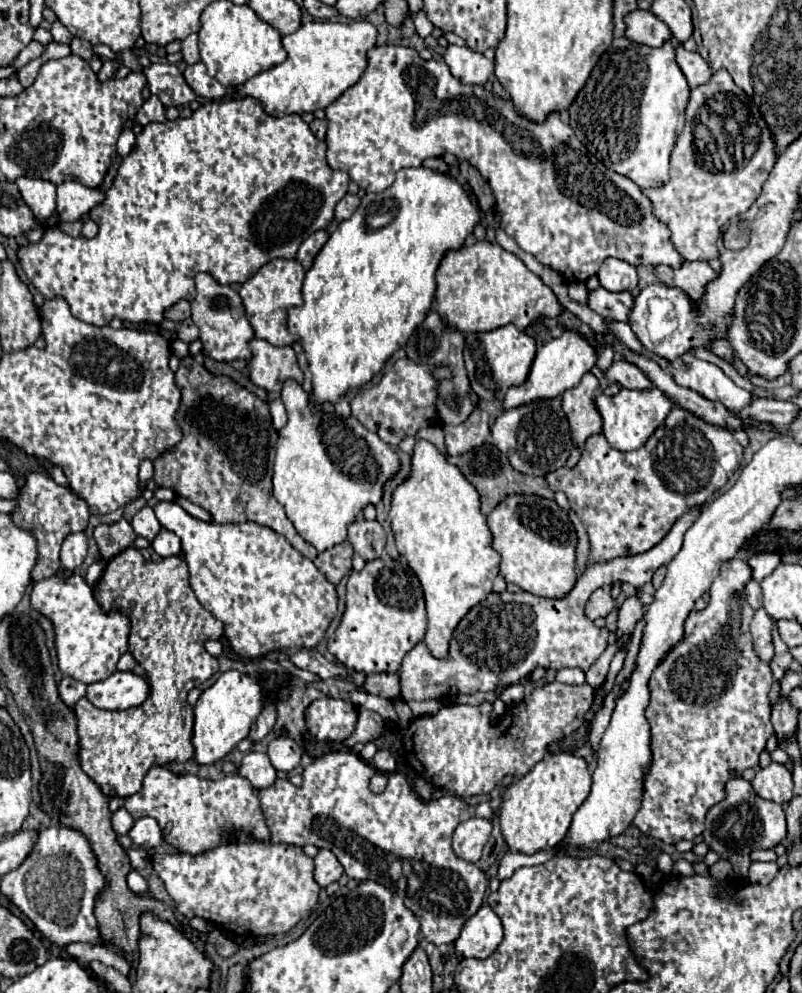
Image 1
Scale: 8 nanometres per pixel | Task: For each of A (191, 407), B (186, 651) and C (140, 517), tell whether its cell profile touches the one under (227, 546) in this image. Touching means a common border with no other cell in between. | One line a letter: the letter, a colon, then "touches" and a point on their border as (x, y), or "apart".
A: touches (285, 539)
B: touches (199, 601)
C: touches (156, 517)

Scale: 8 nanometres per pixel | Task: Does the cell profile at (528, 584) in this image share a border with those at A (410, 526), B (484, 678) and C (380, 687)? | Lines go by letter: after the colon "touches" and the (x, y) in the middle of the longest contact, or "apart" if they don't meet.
A: touches (492, 544)
B: touches (550, 597)
C: apart

